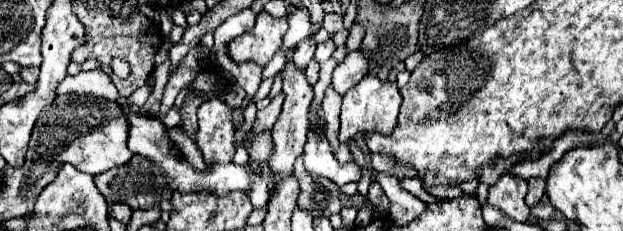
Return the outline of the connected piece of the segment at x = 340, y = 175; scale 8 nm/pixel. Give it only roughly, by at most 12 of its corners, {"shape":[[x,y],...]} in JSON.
{"shape":[[310,132],[304,166],[342,186],[360,180],[358,164],[340,164],[322,132]]}

